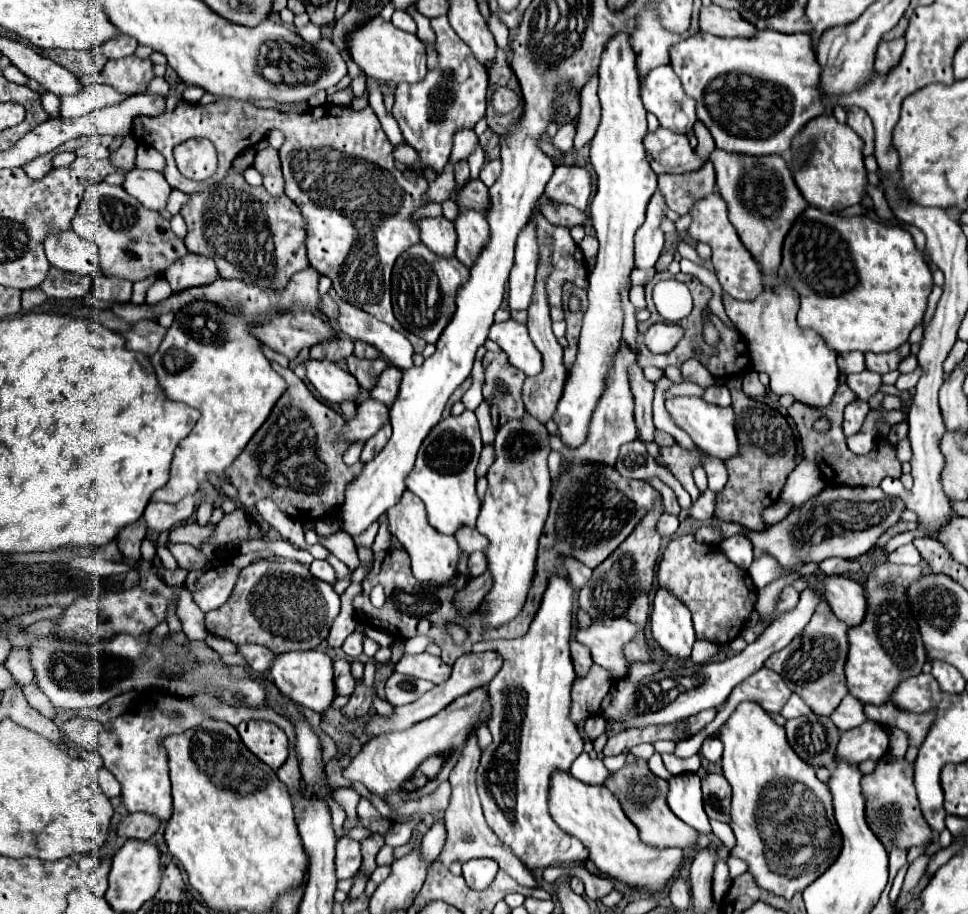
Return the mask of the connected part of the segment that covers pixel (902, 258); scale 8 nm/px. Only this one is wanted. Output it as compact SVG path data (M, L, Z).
M808 207L792 225L784 239L782 273L800 293L798 325L820 333L836 353L882 353L894 351L908 341L910 331L922 325L932 291L932 273L928 261L914 245L912 235L902 227L888 227L866 217L840 217Z

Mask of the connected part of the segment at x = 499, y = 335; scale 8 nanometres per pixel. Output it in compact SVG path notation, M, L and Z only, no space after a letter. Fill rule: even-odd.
M514 319L494 323L488 337L496 341L500 349L506 351L510 363L526 375L538 375L542 371L542 355L528 337L528 329L524 323L518 323Z

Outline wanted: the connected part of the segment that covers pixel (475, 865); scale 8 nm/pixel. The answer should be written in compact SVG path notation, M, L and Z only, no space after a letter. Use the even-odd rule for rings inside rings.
M470 859L462 865L462 875L466 883L476 891L486 889L494 881L496 873L498 873L498 865L492 859Z

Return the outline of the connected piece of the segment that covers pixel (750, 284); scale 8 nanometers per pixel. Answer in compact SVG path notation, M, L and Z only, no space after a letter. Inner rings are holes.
M708 195L706 199L698 201L692 211L692 225L686 231L686 235L694 241L704 241L712 247L712 265L716 271L716 277L724 289L724 293L732 295L738 301L752 301L762 293L762 273L760 273L760 265L756 265L754 257L748 253L748 249L744 249L740 237L736 237L736 229L732 227L732 223L728 221L728 207L724 205L724 201L720 201L720 195Z

